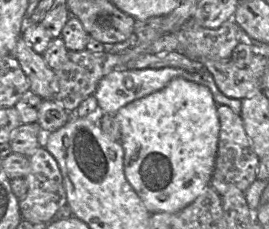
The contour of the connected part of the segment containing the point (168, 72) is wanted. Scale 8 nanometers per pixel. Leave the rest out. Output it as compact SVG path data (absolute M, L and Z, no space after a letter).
M164 67L160 69L115 70L106 75L98 84L94 93L101 113L116 114L123 106L163 89L172 79L184 78L209 88L217 105L226 105L236 114L241 113L242 100L226 97L217 87L213 76L205 69L189 72L180 68Z

